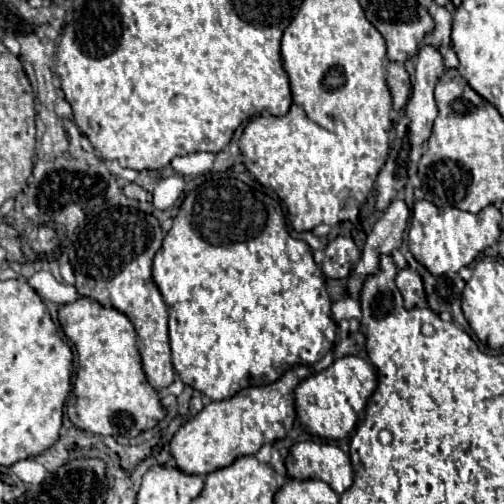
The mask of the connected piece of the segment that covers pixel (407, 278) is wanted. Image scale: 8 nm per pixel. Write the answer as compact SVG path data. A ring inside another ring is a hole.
M398 270L396 276L396 286L404 298L404 308L414 308L416 302L424 296L424 286L422 286L422 278L418 272L412 270Z

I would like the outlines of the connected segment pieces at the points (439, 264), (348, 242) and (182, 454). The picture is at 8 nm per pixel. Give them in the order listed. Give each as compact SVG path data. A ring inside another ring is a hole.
M416 200L408 222L410 252L434 276L458 272L462 266L468 266L482 250L498 240L500 218L500 210L494 204L486 206L478 214L470 214L458 208L436 208L428 200Z
M340 236L326 246L322 272L326 278L346 278L358 260L360 260L360 250L356 248L354 240Z
M294 366L268 386L250 386L228 400L204 406L202 412L184 422L170 440L170 454L176 460L176 468L186 474L206 476L230 466L236 458L256 454L260 446L274 444L276 438L286 436L296 420L292 392L306 376L310 376L308 366Z

